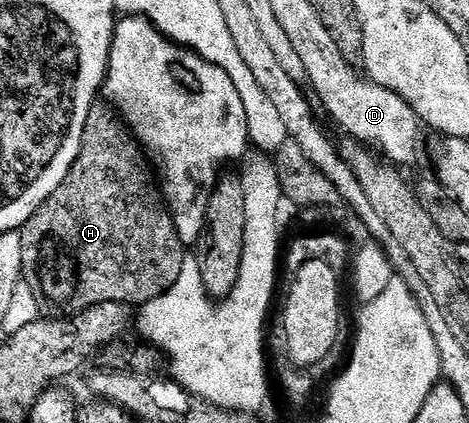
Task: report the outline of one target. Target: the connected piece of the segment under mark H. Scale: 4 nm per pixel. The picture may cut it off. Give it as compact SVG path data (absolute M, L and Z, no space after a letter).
M105 108L100 114L99 111L90 109L85 116L85 131L81 137L81 151L75 160L75 164L67 172L67 176L63 180L63 184L59 188L55 188L55 192L51 192L51 196L46 202L29 218L29 221L21 227L19 233L27 234L27 244L31 246L21 246L23 248L23 264L22 271L27 268L53 268L53 254L61 252L59 258L59 274L41 274L43 278L43 288L39 292L47 292L44 299L46 303L55 304L61 312L74 314L83 309L91 308L92 305L102 304L108 301L125 302L132 308L140 308L146 302L155 300L163 292L167 292L171 288L171 284L175 284L175 280L179 280L179 272L183 272L183 264L187 257L187 247L179 240L179 232L175 232L175 224L171 220L169 211L161 197L161 191L158 183L155 181L154 175L151 173L150 163L147 161L146 155L143 153L138 141L129 133L124 122L112 109Z

